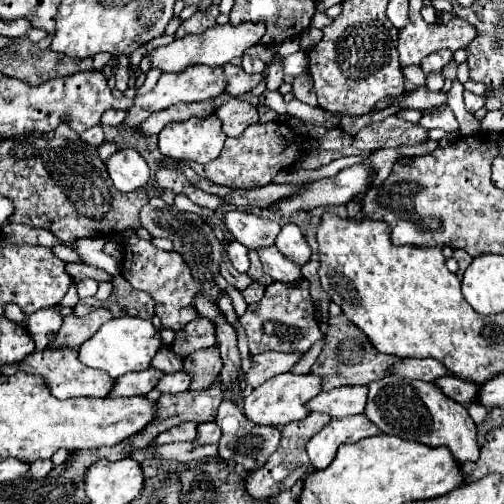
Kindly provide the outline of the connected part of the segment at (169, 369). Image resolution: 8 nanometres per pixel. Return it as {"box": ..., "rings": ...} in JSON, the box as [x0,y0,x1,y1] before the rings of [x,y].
{"box":[151,346,183,374],"rings":[[[165,346],[161,348],[161,352],[155,354],[155,358],[151,360],[151,366],[165,372],[165,374],[173,374],[177,370],[181,370],[181,364],[183,364],[183,358],[177,356],[173,350],[165,350]]]}

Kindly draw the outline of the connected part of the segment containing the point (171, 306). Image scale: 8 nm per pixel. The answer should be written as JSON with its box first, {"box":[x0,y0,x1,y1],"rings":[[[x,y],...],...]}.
{"box":[123,230,219,332],"rings":[[[131,230],[129,240],[125,242],[125,250],[127,250],[127,260],[123,262],[123,276],[129,280],[129,284],[135,290],[145,290],[147,294],[153,296],[155,304],[155,314],[161,318],[161,324],[165,328],[171,328],[173,332],[181,330],[187,322],[197,318],[197,312],[191,304],[193,296],[197,296],[197,292],[205,292],[207,296],[217,298],[219,296],[219,288],[201,288],[201,284],[197,284],[197,280],[191,278],[191,270],[187,268],[187,264],[183,262],[183,258],[177,252],[165,252],[165,250],[157,250],[151,242],[147,240],[139,240],[135,236],[135,232]]]}

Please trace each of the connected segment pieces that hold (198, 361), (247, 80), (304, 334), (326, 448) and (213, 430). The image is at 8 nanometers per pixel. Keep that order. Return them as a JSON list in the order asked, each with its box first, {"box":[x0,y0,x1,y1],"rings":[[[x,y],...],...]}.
[{"box":[183,346,223,390],"rings":[[[217,346],[209,348],[209,350],[193,352],[193,356],[187,356],[185,364],[183,364],[183,372],[187,372],[191,376],[189,390],[209,388],[219,378],[221,366],[223,366],[223,362],[219,358]]]},{"box":[223,64,263,98],"rings":[[[225,64],[223,70],[225,70],[225,80],[227,80],[223,94],[235,96],[235,98],[249,94],[263,78],[263,74],[247,74],[241,66],[233,66],[233,64]]]},{"box":[239,280,321,356],"rings":[[[301,280],[295,286],[273,282],[265,288],[265,296],[259,304],[247,306],[247,312],[239,318],[245,328],[251,356],[263,352],[285,352],[285,354],[305,354],[315,342],[319,342],[321,330],[315,318],[315,306],[309,294],[309,280]]]},{"box":[307,414,379,470],"rings":[[[365,414],[347,416],[341,420],[331,418],[331,422],[307,442],[309,460],[313,468],[323,470],[333,462],[335,452],[343,442],[357,442],[375,434],[379,434],[379,430],[373,422],[367,420]]]},{"box":[195,422,221,444],"rings":[[[205,422],[205,424],[199,424],[197,426],[197,438],[195,438],[195,444],[217,444],[221,438],[221,430],[215,422]]]}]

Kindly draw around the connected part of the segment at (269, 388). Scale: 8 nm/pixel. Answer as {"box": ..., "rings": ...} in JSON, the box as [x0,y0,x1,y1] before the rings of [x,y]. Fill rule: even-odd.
{"box":[243,372,321,428],"rings":[[[291,372],[279,374],[275,378],[269,378],[259,388],[255,388],[249,396],[245,396],[243,412],[245,412],[245,418],[253,424],[283,428],[289,422],[297,422],[305,418],[309,412],[305,410],[303,404],[313,396],[317,396],[319,392],[321,392],[321,378],[317,378],[315,374],[305,374],[305,376],[295,376]]]}

